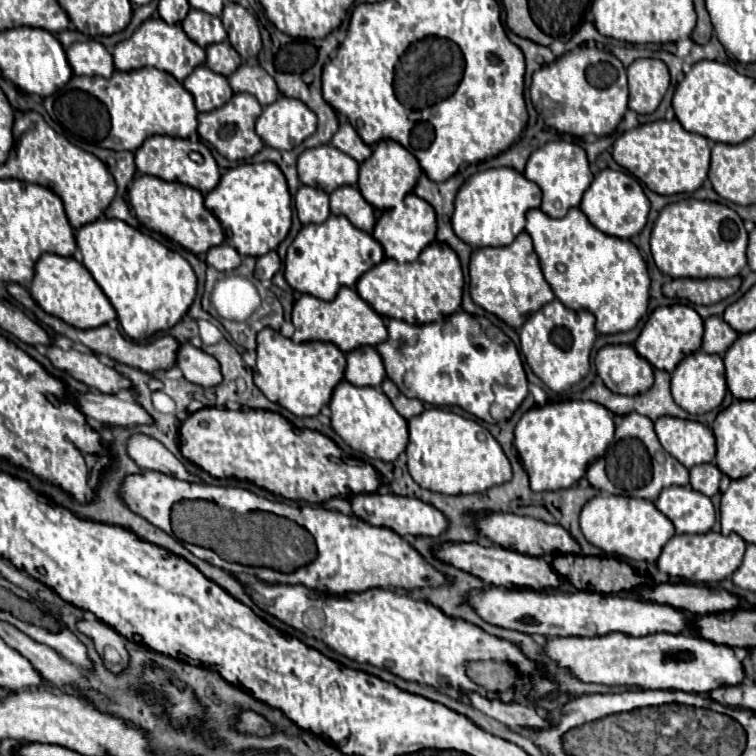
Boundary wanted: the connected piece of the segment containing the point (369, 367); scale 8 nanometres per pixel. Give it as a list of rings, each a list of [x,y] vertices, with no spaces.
[[[370,345],[346,353],[346,361],[348,361],[348,365],[346,365],[344,377],[352,385],[380,387],[380,383],[386,377],[384,363],[382,363],[380,355],[376,353],[376,349]]]

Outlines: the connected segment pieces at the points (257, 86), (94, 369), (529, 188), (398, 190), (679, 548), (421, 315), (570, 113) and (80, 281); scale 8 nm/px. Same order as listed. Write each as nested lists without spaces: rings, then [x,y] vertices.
[[[242,63],[240,69],[236,69],[232,75],[228,75],[228,83],[234,93],[252,93],[262,107],[270,105],[278,99],[278,87],[276,81],[260,67],[260,65],[248,65]]]
[[[50,345],[48,357],[56,369],[70,373],[74,379],[98,389],[100,393],[114,395],[122,389],[132,389],[132,381],[128,377],[120,375],[114,367],[104,365],[92,351],[62,351],[60,347]]]
[[[512,167],[486,169],[472,175],[460,189],[454,201],[452,227],[454,233],[474,247],[510,245],[514,237],[524,231],[526,211],[540,207],[540,187]]]
[[[384,139],[378,141],[372,147],[372,155],[368,157],[368,161],[364,161],[360,165],[360,179],[358,179],[358,189],[362,193],[362,197],[378,209],[390,209],[394,207],[406,193],[410,193],[420,177],[422,169],[420,163],[416,161],[416,157],[404,149],[398,141],[392,139]]]
[[[696,533],[696,535],[674,535],[662,549],[658,557],[658,567],[660,571],[672,575],[672,577],[682,577],[688,581],[698,581],[698,583],[712,583],[712,581],[722,581],[730,577],[742,563],[746,549],[746,541],[732,533],[732,535],[722,535],[722,533]]]
[[[434,241],[412,263],[384,259],[380,265],[372,267],[358,279],[356,291],[366,303],[372,305],[376,313],[402,319],[410,325],[422,325],[440,321],[458,311],[462,299],[462,285],[464,277],[456,251],[446,243]]]
[[[576,47],[574,51],[564,53],[552,65],[540,67],[532,75],[532,85],[530,85],[530,95],[532,95],[532,105],[534,109],[544,117],[546,125],[560,133],[568,133],[574,137],[582,135],[610,135],[616,125],[622,121],[626,109],[628,109],[628,83],[626,83],[626,67],[618,61],[608,51],[600,49],[590,49],[590,47]]]
[[[44,253],[34,269],[34,279],[30,285],[30,295],[34,301],[50,315],[66,321],[78,329],[92,329],[116,319],[116,311],[100,285],[94,281],[90,271],[78,263],[74,257],[60,257],[54,253]]]

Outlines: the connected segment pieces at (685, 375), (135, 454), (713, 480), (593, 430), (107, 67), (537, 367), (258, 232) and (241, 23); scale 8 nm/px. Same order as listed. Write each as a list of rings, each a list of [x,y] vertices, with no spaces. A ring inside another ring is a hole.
[[[698,349],[696,353],[684,357],[684,361],[680,361],[680,365],[672,373],[674,401],[692,415],[702,415],[706,411],[716,409],[722,403],[724,393],[726,393],[726,371],[720,355],[704,353],[702,349]]]
[[[134,435],[128,439],[128,455],[142,467],[142,469],[156,469],[170,477],[180,477],[184,481],[196,481],[204,483],[198,475],[190,473],[182,461],[178,461],[168,449],[160,445],[160,441],[146,437],[146,435]]]
[[[702,463],[702,465],[694,465],[690,469],[690,485],[708,497],[718,493],[720,477],[722,477],[722,473],[714,463]]]
[[[560,401],[526,411],[514,429],[514,447],[530,477],[532,491],[556,491],[586,475],[592,461],[604,455],[614,437],[614,415],[596,401]]]
[[[94,39],[76,41],[66,49],[66,53],[68,53],[68,63],[72,65],[74,75],[110,77],[114,73],[112,55],[108,53],[108,49],[102,43]]]
[[[558,299],[546,303],[532,313],[520,333],[520,349],[530,369],[556,393],[578,383],[590,367],[590,349],[598,333],[594,329],[594,315],[586,309],[574,311],[562,305]]]
[[[270,161],[244,163],[228,169],[216,189],[206,195],[206,207],[218,217],[226,243],[232,245],[240,255],[266,255],[284,241],[292,225],[292,201],[286,177]]]
[[[226,3],[220,19],[228,31],[232,47],[240,53],[240,57],[242,59],[256,57],[258,51],[262,49],[262,39],[258,23],[252,17],[252,13],[238,3]]]

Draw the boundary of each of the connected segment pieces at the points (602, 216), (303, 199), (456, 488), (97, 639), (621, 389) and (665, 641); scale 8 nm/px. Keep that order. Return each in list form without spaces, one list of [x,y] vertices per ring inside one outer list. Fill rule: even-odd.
[[[602,169],[594,177],[592,185],[584,191],[580,209],[590,219],[590,223],[602,233],[620,239],[630,239],[632,235],[638,235],[644,229],[650,211],[650,201],[644,195],[640,183],[632,175],[614,169]]]
[[[302,185],[296,193],[294,199],[298,217],[304,225],[308,223],[322,223],[330,215],[330,205],[328,205],[328,193],[324,193],[318,187],[308,187]]]
[[[432,407],[408,419],[408,431],[408,471],[412,479],[424,489],[444,495],[466,495],[486,491],[512,479],[510,461],[498,441],[490,435],[488,429],[472,419]]]
[[[80,619],[80,621],[76,623],[76,627],[78,627],[80,633],[84,633],[86,637],[90,637],[90,639],[94,641],[94,647],[96,647],[98,653],[102,653],[102,649],[104,649],[106,645],[110,645],[110,647],[116,647],[118,651],[124,651],[124,653],[122,653],[124,659],[130,659],[124,637],[118,635],[110,625],[102,623],[100,619],[94,619],[94,621]]]
[[[604,345],[596,353],[596,371],[604,385],[620,395],[640,395],[654,383],[654,369],[632,345]]]
[[[610,633],[604,637],[564,637],[550,639],[546,653],[560,665],[568,667],[580,681],[602,685],[638,685],[642,689],[676,689],[684,693],[710,693],[722,685],[740,685],[744,681],[744,665],[736,661],[736,655],[728,645],[716,645],[708,639],[694,637],[694,633],[654,633],[646,637],[630,637],[624,633]]]

